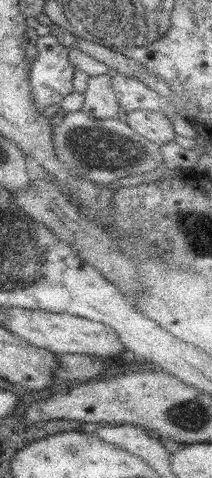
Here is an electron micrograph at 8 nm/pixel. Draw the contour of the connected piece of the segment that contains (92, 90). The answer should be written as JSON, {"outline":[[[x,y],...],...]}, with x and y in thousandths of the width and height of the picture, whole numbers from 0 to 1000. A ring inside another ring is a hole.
{"outline":[[[524,151],[420,159],[392,201],[401,209],[377,228],[410,241],[467,249],[561,247],[557,211],[528,190]]]}

